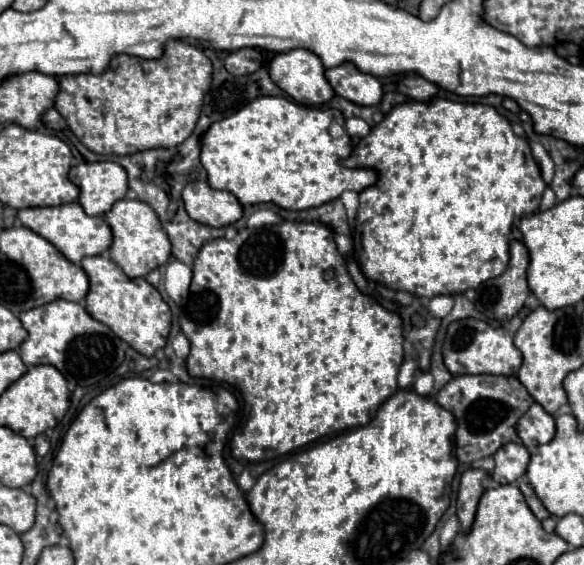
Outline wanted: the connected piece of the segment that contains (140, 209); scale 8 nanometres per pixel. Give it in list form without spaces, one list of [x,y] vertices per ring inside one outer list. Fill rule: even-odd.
[[[120,199],[114,203],[114,207],[106,213],[106,223],[112,229],[114,241],[110,245],[110,259],[120,265],[120,269],[128,277],[144,277],[152,269],[168,263],[170,259],[170,241],[168,235],[164,233],[154,209],[140,201],[140,199]]]

